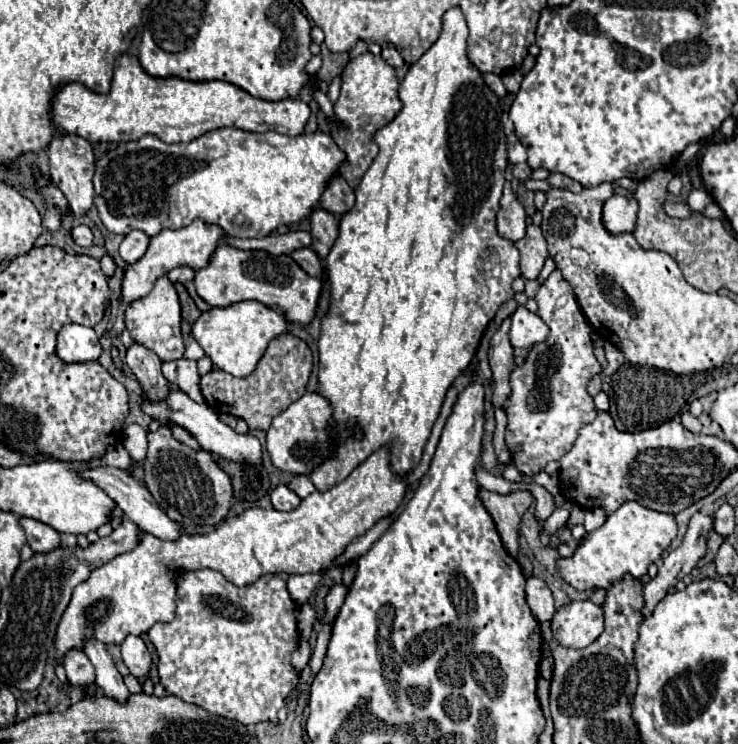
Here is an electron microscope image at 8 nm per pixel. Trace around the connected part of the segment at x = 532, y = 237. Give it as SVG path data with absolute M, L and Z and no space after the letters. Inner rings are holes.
M528 225L524 239L520 239L516 243L518 251L520 251L520 271L524 279L538 279L544 261L548 257L548 249L546 249L546 239L540 231L538 225Z

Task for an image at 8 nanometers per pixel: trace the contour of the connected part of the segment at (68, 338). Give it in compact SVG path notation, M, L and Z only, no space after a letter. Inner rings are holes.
M70 323L64 325L58 335L56 353L66 363L84 363L96 361L102 353L102 347L92 327Z

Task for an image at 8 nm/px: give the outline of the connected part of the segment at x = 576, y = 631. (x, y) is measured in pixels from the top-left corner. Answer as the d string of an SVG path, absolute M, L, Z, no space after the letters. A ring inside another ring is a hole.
M572 601L556 609L550 627L562 647L584 649L604 631L604 613L592 601Z

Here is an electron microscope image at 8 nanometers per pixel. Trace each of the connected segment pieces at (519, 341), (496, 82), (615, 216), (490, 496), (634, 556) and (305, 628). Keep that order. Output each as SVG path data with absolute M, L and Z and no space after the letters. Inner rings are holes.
M520 305L512 315L510 341L514 347L534 347L548 337L548 325L536 315Z
M484 73L484 81L486 81L486 85L488 85L498 97L504 97L504 95L506 95L506 87L502 85L502 81L500 81L498 75L494 75L494 73Z
M612 195L602 209L602 223L610 235L620 235L620 233L632 233L634 223L636 223L636 213L638 213L638 203L634 197L624 197L624 195Z
M480 489L478 495L480 495L482 505L486 503L484 507L490 513L490 517L494 519L496 531L498 531L506 551L512 557L516 557L518 555L520 517L534 501L532 493L530 491L514 491L508 495L500 495L500 493Z
M626 501L606 519L600 529L586 535L572 557L558 559L558 571L562 579L578 591L610 587L612 581L622 579L624 573L642 577L648 573L648 565L662 557L676 533L676 519L670 513L658 513L638 505L636 501Z
M304 603L304 607L300 607L299 610L297 626L300 638L309 641L312 625L316 621L316 611L314 611L314 607L310 603Z

